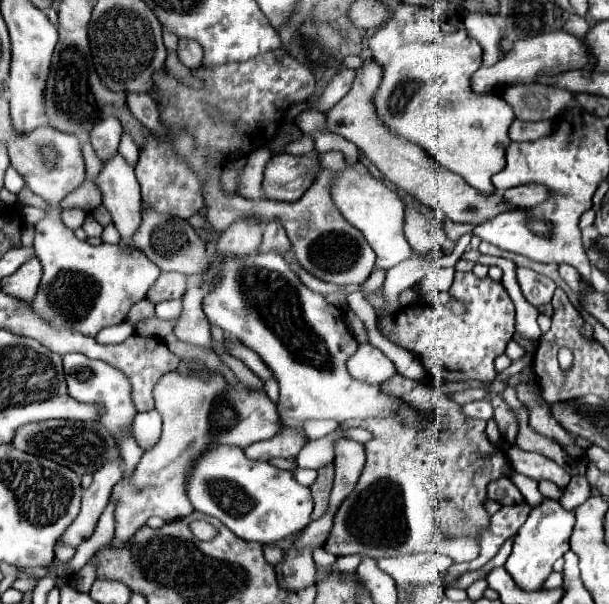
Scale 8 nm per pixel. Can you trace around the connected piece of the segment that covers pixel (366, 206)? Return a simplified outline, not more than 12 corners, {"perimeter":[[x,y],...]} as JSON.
{"perimeter":[[341,151],[319,155],[335,171],[331,199],[391,269],[415,257],[397,191]]}

